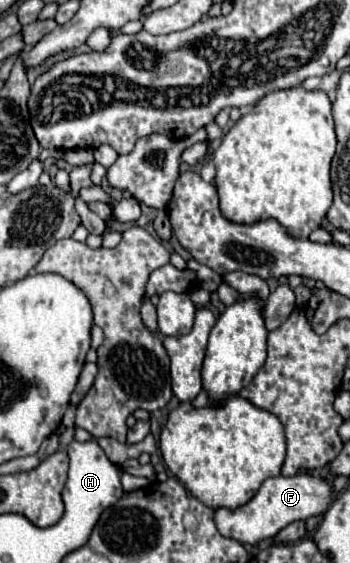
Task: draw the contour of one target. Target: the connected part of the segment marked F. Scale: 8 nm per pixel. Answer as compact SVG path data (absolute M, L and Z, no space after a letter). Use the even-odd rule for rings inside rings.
M308 473L294 475L294 477L282 477L282 475L268 477L262 483L262 487L258 489L258 493L246 505L238 507L238 509L220 507L214 511L214 519L216 519L216 527L218 527L220 535L240 541L240 543L254 545L264 539L272 539L286 525L290 525L294 521L302 521L312 515L324 513L332 499L334 499L332 487L324 479L312 477Z

